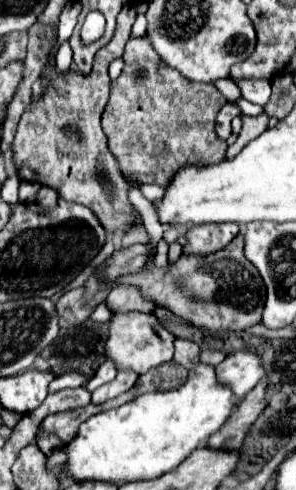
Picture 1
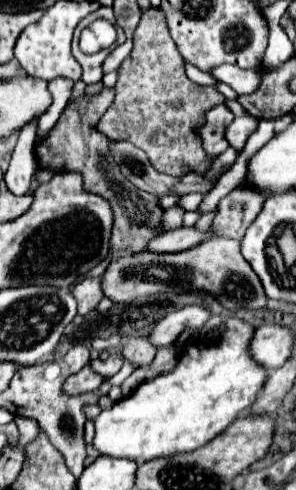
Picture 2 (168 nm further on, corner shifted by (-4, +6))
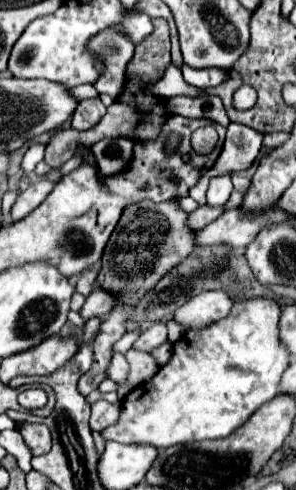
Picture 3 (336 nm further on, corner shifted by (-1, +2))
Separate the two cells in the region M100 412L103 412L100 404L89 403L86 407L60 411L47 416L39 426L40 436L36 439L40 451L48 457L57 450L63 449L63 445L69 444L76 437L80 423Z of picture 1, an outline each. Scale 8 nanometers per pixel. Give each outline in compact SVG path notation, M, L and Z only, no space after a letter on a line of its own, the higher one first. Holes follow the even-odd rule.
M89 403L86 407L51 414L42 420L38 434L53 435L61 440L62 445L69 444L76 437L80 423L100 412L103 412L100 404Z
M40 434L38 439L36 439L36 442L40 451L46 455L46 457L51 456L51 454L57 452L57 450L63 449L61 440L53 435Z

